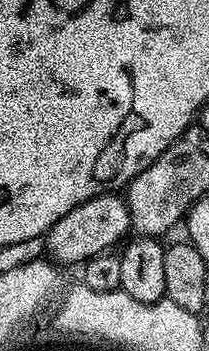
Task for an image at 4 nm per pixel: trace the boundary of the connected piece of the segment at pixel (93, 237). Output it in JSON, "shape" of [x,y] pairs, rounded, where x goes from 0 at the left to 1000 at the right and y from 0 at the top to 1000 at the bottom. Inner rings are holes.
{"shape":[[[565,547],[488,550],[349,590],[330,613],[292,613],[292,624],[254,635],[254,647],[215,667],[215,721],[268,758],[378,761],[469,721],[545,712],[627,661],[627,615],[603,570]]]}

